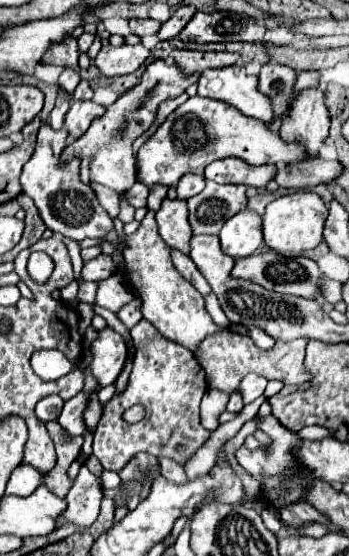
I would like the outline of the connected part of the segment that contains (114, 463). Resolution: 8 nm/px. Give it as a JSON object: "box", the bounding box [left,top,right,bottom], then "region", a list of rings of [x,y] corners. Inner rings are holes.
{"box":[94,319,208,471],"region":[[[146,319],[132,327],[130,335],[136,347],[134,367],[128,387],[102,407],[102,417],[94,433],[94,455],[102,467],[110,471],[120,471],[138,451],[148,451],[156,457],[166,455],[184,465],[208,439],[208,431],[202,427],[198,413],[200,399],[206,393],[204,369],[192,359],[192,353],[186,347],[164,339]],[[136,403],[144,405],[146,417],[130,425],[122,419],[122,413]],[[178,447],[182,447],[182,453],[178,453]]]}

